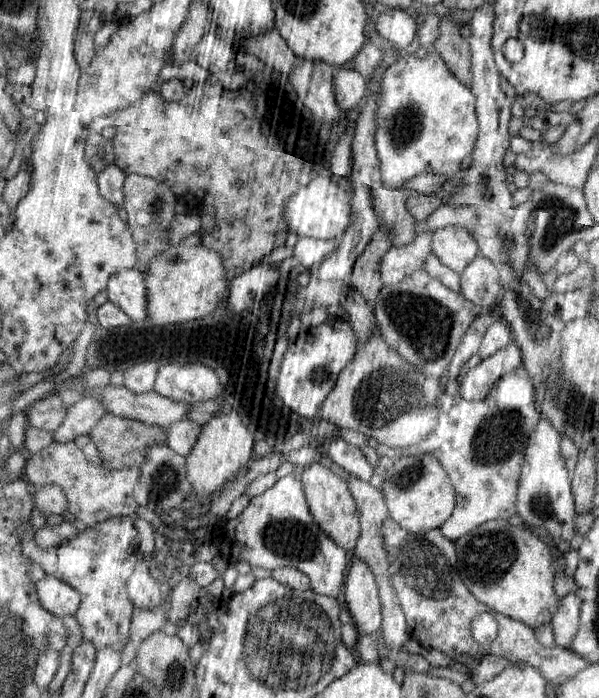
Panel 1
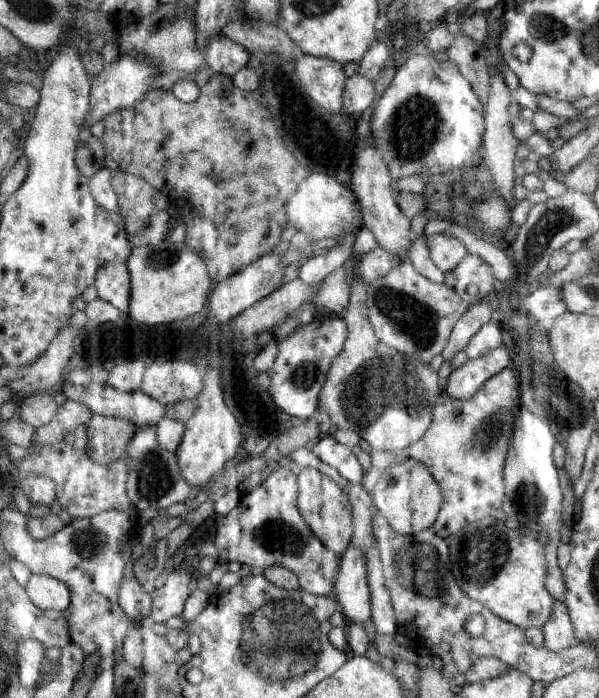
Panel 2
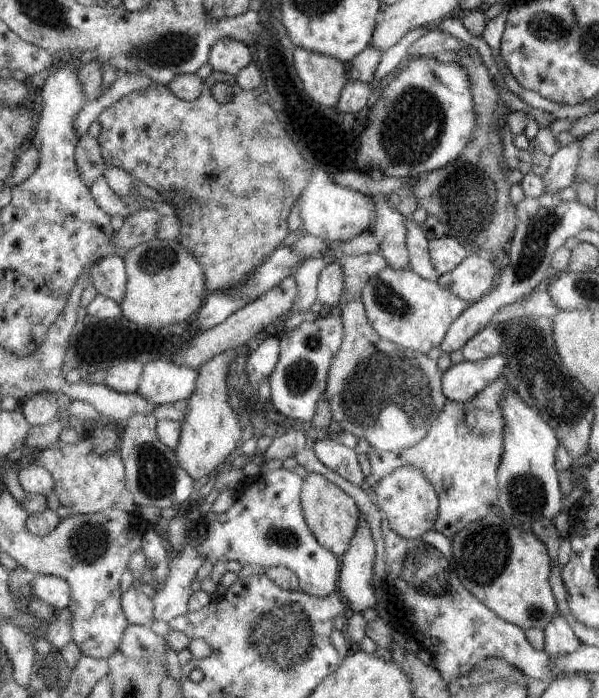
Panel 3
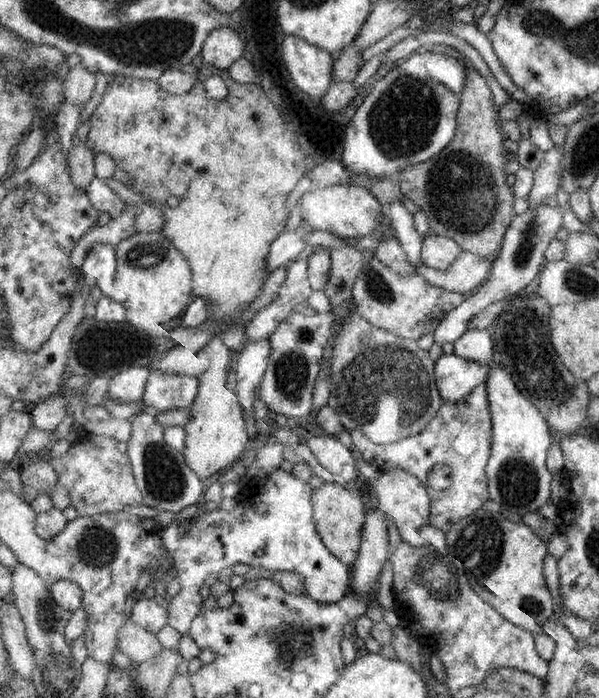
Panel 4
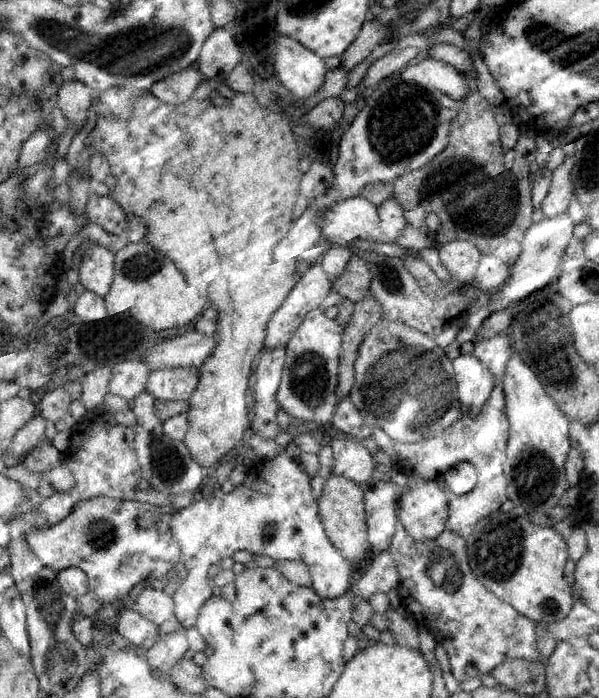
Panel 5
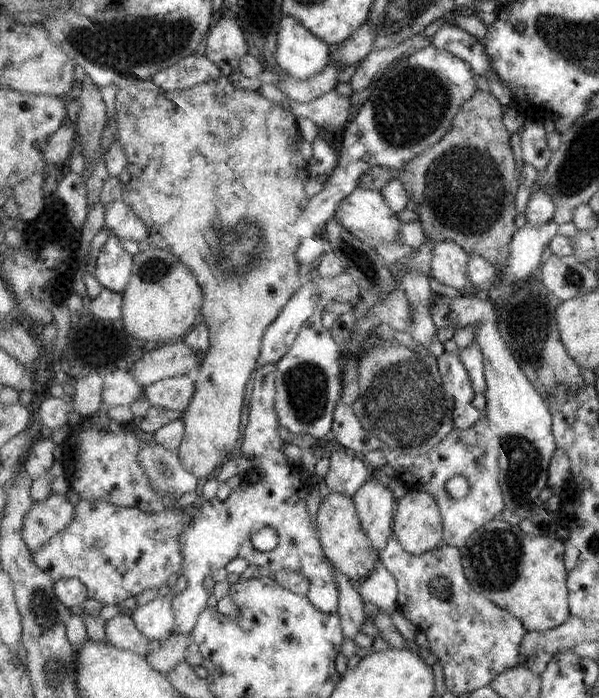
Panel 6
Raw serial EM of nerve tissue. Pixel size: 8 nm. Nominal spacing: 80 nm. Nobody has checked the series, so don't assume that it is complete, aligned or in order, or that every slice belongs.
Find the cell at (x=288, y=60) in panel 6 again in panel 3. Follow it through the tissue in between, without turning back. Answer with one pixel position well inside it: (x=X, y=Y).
(x=323, y=76)

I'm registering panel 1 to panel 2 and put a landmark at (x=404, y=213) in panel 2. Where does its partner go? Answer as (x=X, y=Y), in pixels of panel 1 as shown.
(x=414, y=215)

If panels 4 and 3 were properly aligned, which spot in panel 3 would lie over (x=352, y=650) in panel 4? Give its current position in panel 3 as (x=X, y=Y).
(x=344, y=645)

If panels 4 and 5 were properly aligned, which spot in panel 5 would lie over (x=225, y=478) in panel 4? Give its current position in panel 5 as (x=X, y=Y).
(x=228, y=469)

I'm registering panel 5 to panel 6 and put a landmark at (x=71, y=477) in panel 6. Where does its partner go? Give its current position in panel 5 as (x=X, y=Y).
(x=76, y=467)

